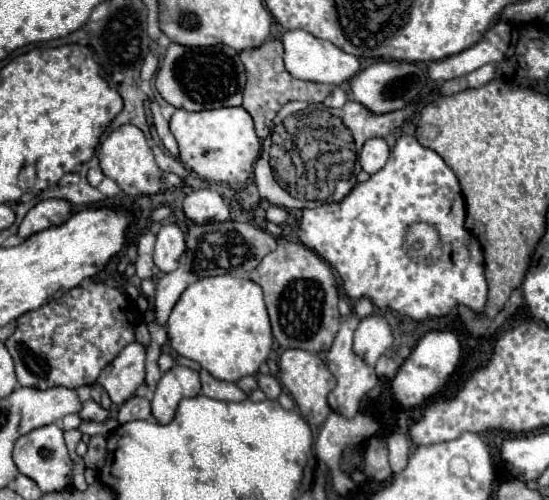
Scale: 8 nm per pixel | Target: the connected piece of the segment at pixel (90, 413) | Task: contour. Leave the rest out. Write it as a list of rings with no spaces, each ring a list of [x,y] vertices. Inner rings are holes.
[[[94,400],[84,402],[84,406],[78,414],[80,414],[82,420],[92,420],[92,422],[106,422],[108,416],[110,416],[110,412],[106,408],[102,408],[100,404],[96,404]]]

